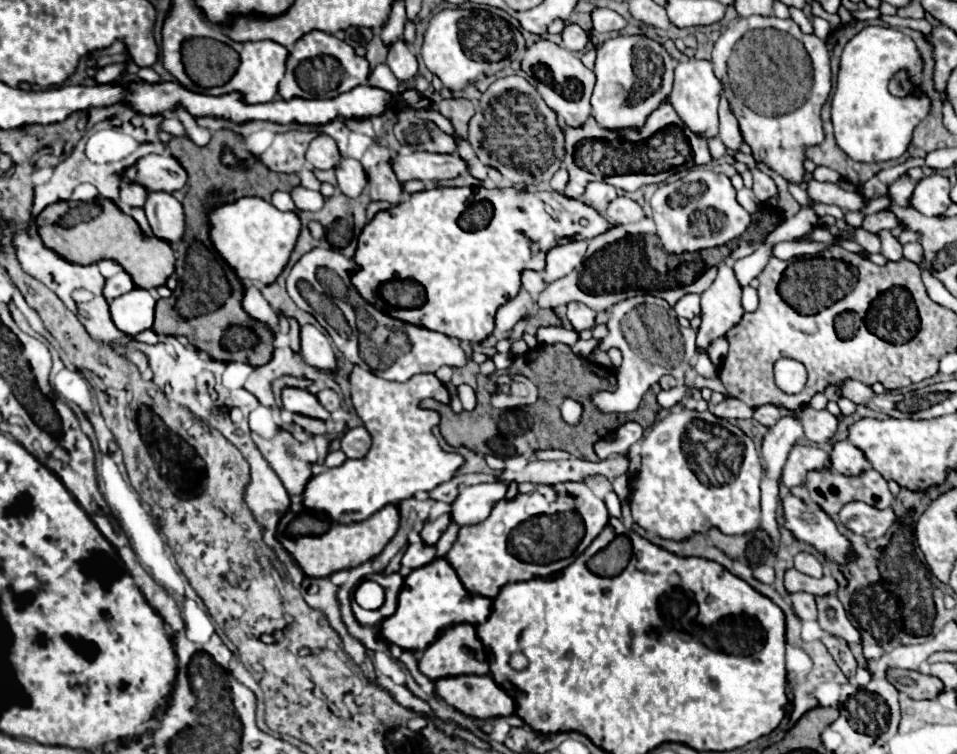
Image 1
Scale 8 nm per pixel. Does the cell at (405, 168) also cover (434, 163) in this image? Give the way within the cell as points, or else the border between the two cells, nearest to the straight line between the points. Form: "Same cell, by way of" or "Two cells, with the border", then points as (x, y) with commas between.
Same cell, by way of (419, 166)

